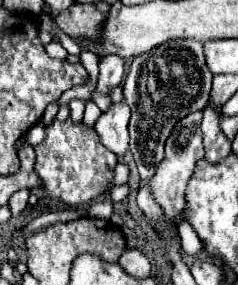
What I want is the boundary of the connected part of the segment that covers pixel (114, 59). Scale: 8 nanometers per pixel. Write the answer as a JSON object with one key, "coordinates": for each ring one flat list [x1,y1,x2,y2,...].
{"coordinates":[[104,56,100,60,100,74,96,90,102,94,110,94,114,86,120,86,124,78,124,60,118,56]]}

